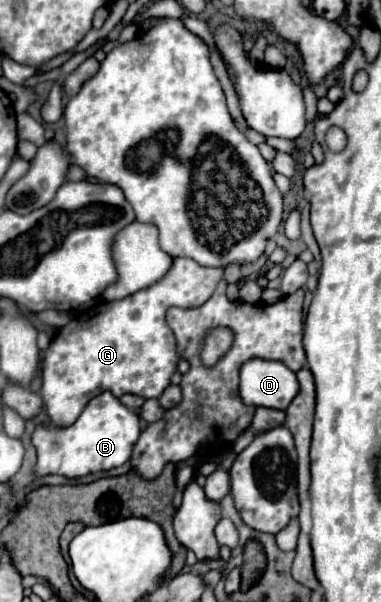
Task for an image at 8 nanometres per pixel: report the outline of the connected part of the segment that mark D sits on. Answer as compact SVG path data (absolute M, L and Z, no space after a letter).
M251 358L241 366L239 396L247 406L285 410L299 390L295 372L275 360Z

